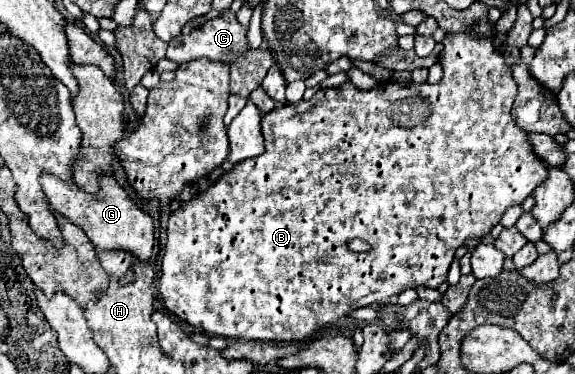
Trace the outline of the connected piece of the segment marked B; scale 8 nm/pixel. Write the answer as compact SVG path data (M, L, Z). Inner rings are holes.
M469 27L467 31L459 31L459 33L449 33L445 35L443 39L443 45L445 49L441 51L441 59L439 63L443 65L443 79L437 83L437 85L429 85L429 83L423 83L423 85L415 85L415 83L409 83L405 87L397 85L397 83L391 83L391 81L385 81L385 83L377 83L377 87L373 87L371 91L363 91L363 89L357 89L351 81L343 83L341 87L331 87L331 89L321 89L313 99L305 101L297 101L297 103L285 103L283 107L275 107L271 113L263 115L261 119L261 129L263 129L263 139L265 139L265 151L259 155L259 157L253 157L253 159L247 159L247 161L241 161L239 165L233 165L233 169L229 169L227 173L223 173L217 181L213 181L203 193L197 193L191 201L185 201L179 209L171 211L171 217L169 217L169 223L167 223L167 245L165 245L165 255L163 255L163 275L159 279L159 293L165 301L165 307L179 315L183 321L211 333L211 335L219 335L219 337L233 337L233 339L245 339L245 341L267 341L267 343L291 343L291 341L305 341L307 337L311 337L317 329L329 325L329 323L335 323L339 317L345 317L349 315L353 309L361 307L367 307L369 305L375 305L375 303L387 303L393 295L399 295L403 289L407 287L417 287L417 285L425 285L425 287L433 287L437 289L445 279L447 279L447 271L449 271L449 265L455 257L455 251L457 247L461 247L467 239L471 237L483 237L491 231L493 225L499 223L503 211L509 207L509 205L515 205L515 203L521 203L523 199L527 199L537 185L541 185L545 179L547 179L547 173L549 173L549 167L543 159L539 159L537 153L533 153L533 145L529 141L529 133L519 129L519 125L515 125L515 119L511 117L511 105L517 97L517 85L515 85L515 79L511 77L511 67L505 65L505 57L501 51L497 51L495 43L493 43L493 37L487 37L487 35L477 35L477 31L473 27ZM353 237L359 237L363 241L367 241L371 245L371 251L367 253L353 253L347 249L347 241L353 239Z

